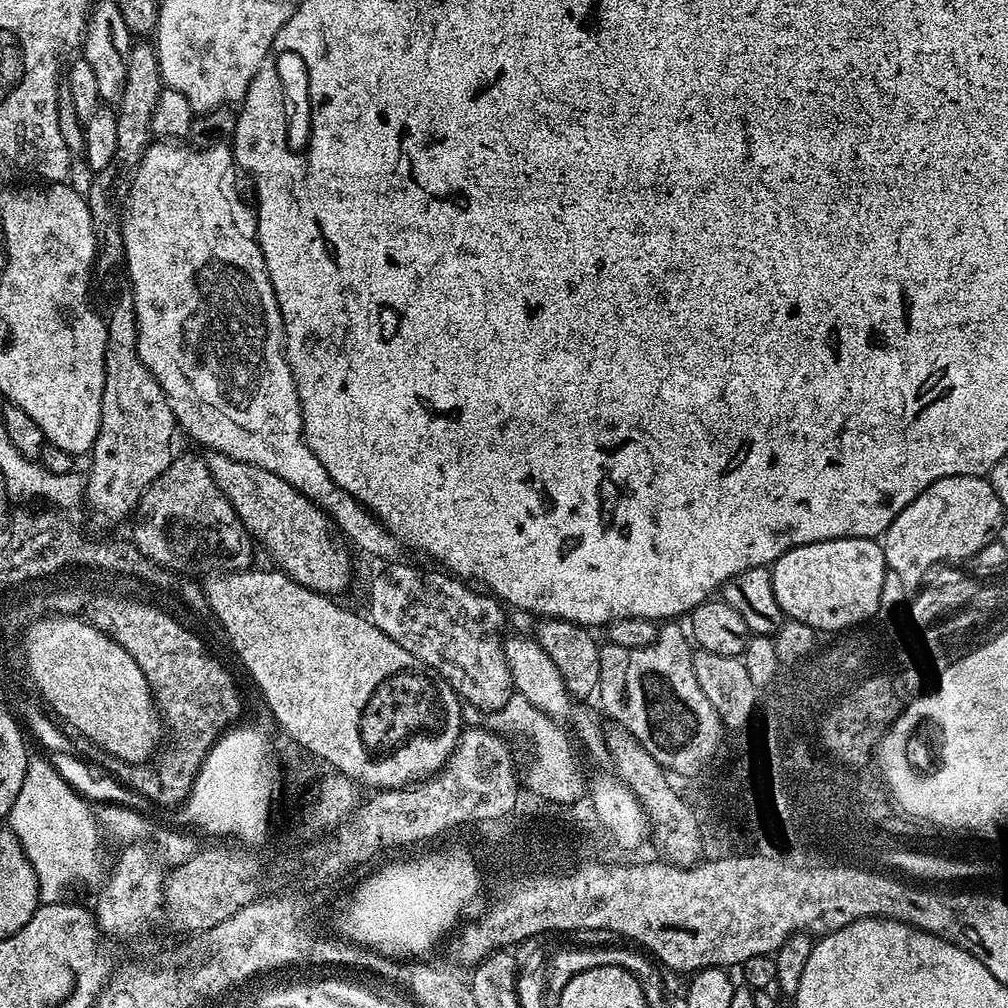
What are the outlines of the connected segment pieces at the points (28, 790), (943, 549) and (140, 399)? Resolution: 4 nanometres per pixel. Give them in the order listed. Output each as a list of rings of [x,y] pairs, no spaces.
[[[29,755],[22,790],[18,790],[18,798],[14,798],[6,824],[18,838],[34,870],[43,903],[57,903],[71,884],[96,886],[101,883],[106,872],[104,860],[100,857],[102,825],[92,808],[88,800],[62,780],[51,759]]]
[[[947,476],[920,492],[898,518],[888,527],[882,537],[884,561],[897,574],[902,574],[902,582],[911,585],[912,580],[920,580],[928,572],[931,564],[939,560],[964,560],[976,555],[984,549],[985,544],[993,539],[992,531],[1000,520],[1002,505],[998,494],[994,494],[991,479],[983,476]]]
[[[131,291],[124,293],[112,304],[112,309],[106,312],[108,333],[106,334],[106,358],[104,359],[104,389],[102,390],[102,418],[98,438],[90,453],[92,470],[86,478],[86,492],[92,495],[97,508],[104,508],[111,512],[111,516],[120,516],[131,508],[136,496],[144,484],[153,484],[170,466],[174,459],[172,452],[172,435],[178,432],[178,425],[174,414],[170,410],[170,402],[158,386],[154,374],[146,370],[142,358],[138,358],[138,326],[136,325],[136,311]]]

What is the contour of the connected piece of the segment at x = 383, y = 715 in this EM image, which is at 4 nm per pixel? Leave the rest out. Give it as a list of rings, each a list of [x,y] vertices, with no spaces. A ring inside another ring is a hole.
[[[259,570],[255,576],[231,576],[227,580],[216,581],[208,591],[211,595],[213,612],[216,615],[215,623],[224,628],[227,642],[232,643],[238,659],[244,663],[246,671],[252,675],[254,683],[260,687],[272,716],[281,724],[283,735],[295,740],[305,753],[313,752],[320,760],[329,764],[329,769],[335,770],[341,776],[349,776],[357,785],[369,784],[369,789],[383,790],[385,788],[407,788],[419,784],[421,780],[427,780],[435,772],[443,768],[450,754],[460,741],[462,723],[460,710],[462,701],[447,682],[440,677],[434,669],[428,668],[414,654],[402,650],[398,642],[394,642],[382,630],[378,630],[367,615],[359,616],[348,608],[343,608],[333,597],[308,589],[300,585],[280,570],[265,572]]]

